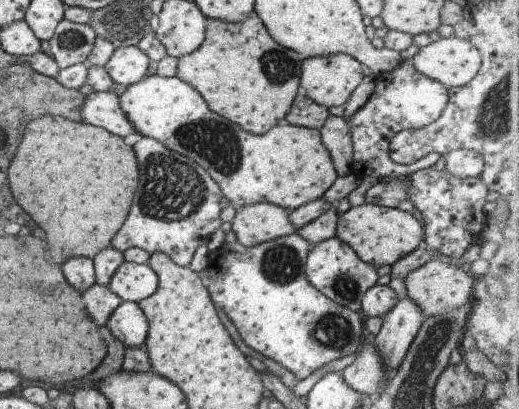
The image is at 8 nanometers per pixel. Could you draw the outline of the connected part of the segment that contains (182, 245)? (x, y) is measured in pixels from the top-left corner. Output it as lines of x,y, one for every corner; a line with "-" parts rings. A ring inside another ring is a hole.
143,137
132,148
138,154
140,184
132,210
111,246
122,252
138,247
150,254
163,253
180,267
189,267
196,249
222,226
221,189
196,162
166,149
155,139

